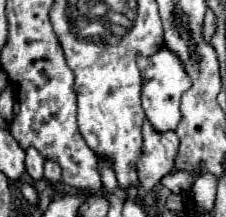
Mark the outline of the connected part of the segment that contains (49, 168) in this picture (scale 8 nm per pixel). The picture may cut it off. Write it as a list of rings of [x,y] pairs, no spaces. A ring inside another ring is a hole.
[[[47,159],[45,161],[45,177],[49,181],[53,181],[53,183],[59,183],[61,181],[61,167],[59,167],[59,163]]]

